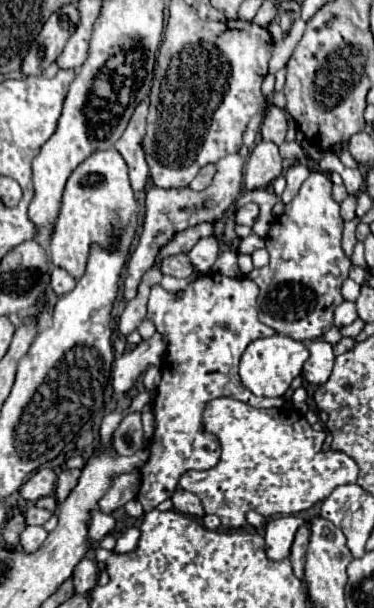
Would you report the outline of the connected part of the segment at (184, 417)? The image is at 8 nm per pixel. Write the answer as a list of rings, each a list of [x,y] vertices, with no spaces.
[[[206,274],[190,282],[180,294],[170,294],[162,286],[154,286],[148,300],[148,320],[164,334],[168,344],[162,382],[154,400],[154,436],[150,442],[150,458],[142,466],[142,486],[138,492],[144,512],[154,510],[160,502],[174,494],[178,478],[186,470],[208,470],[220,460],[220,442],[212,434],[204,434],[202,412],[206,402],[232,396],[256,408],[284,406],[284,398],[258,398],[246,390],[236,374],[238,362],[246,346],[260,338],[272,336],[274,330],[258,320],[258,286],[248,278],[230,278],[222,274]]]

